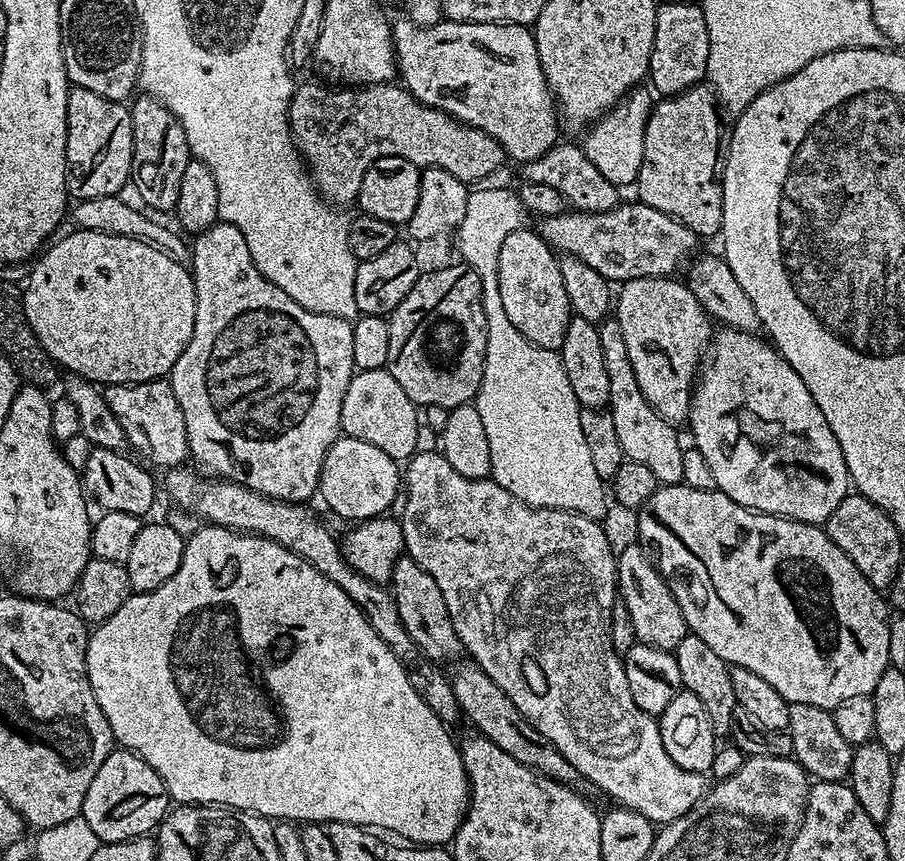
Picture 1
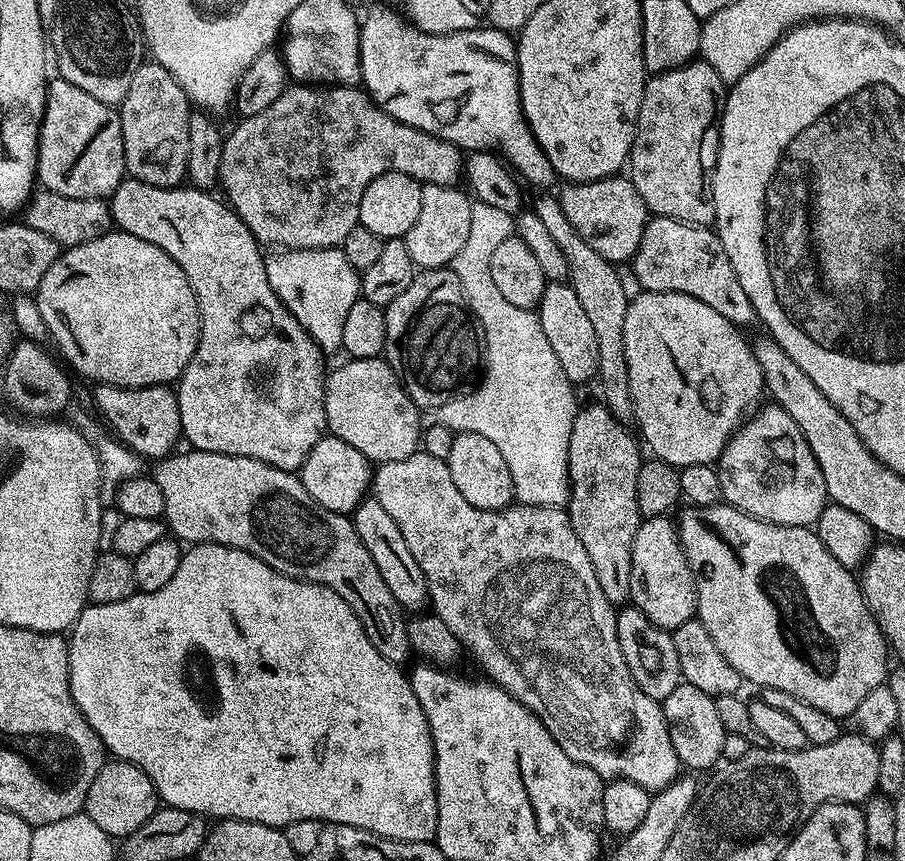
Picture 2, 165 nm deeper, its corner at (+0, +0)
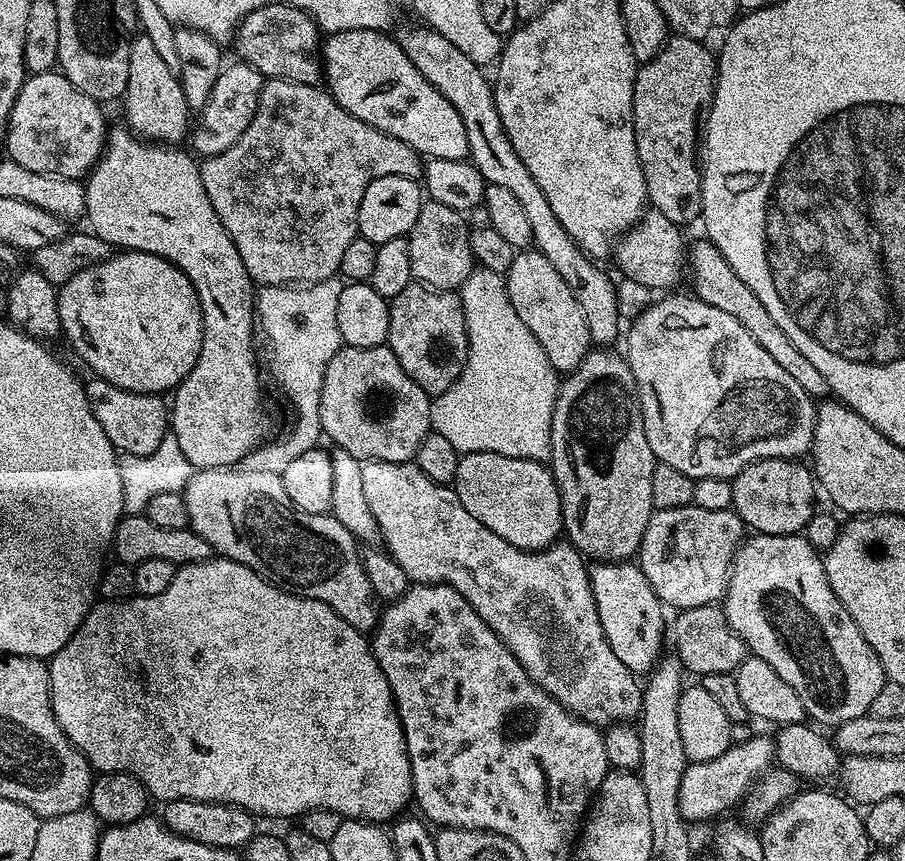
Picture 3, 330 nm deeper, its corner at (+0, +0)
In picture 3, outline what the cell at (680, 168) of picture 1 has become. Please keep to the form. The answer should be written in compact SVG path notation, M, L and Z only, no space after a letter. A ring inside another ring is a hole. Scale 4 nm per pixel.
M679 34L669 35L662 50L653 60L641 63L634 82L632 125L636 131L638 158L646 178L649 205L655 211L666 214L670 222L687 226L701 215L700 178L702 164L698 159L698 145L702 140L702 121L707 117L716 93L717 57L707 48L707 43Z

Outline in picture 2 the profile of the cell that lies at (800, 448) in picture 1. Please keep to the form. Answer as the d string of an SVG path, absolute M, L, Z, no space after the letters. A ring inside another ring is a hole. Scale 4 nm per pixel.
M778 406L771 407L761 407L755 414L749 415L722 450L718 471L722 482L723 503L731 504L733 508L771 524L807 528L815 525L816 519L830 502L826 481L822 479L822 470L818 470L818 458L814 458L802 430L798 430L798 422L794 422L786 410Z

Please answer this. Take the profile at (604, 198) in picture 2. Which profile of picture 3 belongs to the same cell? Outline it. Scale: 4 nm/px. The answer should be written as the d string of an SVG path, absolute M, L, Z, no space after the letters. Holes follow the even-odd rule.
M655 210L645 211L644 217L620 237L614 249L614 261L616 260L617 266L620 267L621 274L640 288L675 289L672 287L679 282L680 275L683 277L686 272L686 243L684 244L684 236L680 232L683 232L681 225L670 222L666 214Z

